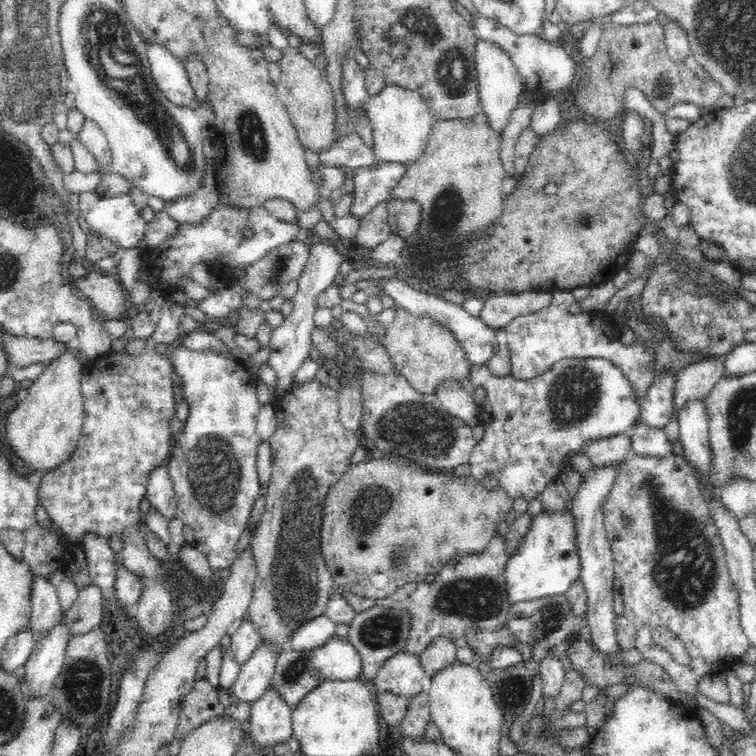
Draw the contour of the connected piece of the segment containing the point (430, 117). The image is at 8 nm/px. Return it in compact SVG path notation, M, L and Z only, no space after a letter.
M395 84L384 86L376 96L371 97L366 106L366 114L373 128L373 156L380 163L411 165L416 162L424 154L437 121L419 92Z

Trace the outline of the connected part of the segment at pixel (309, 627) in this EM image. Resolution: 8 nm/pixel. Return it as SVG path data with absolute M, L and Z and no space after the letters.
M322 614L296 629L288 644L297 651L314 650L324 646L336 634L336 628L337 624Z

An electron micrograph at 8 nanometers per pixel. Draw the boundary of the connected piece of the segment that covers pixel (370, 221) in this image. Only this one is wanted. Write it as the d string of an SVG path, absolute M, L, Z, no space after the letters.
M385 201L378 202L368 214L361 218L358 235L354 240L358 249L374 250L393 234L387 223L387 216L387 203Z

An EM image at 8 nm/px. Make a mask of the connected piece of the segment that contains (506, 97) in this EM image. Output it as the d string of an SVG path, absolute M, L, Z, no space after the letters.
M479 40L475 49L475 61L482 112L488 120L489 128L497 133L497 136L502 136L508 118L516 108L519 96L524 90L524 84L510 55L490 41Z

